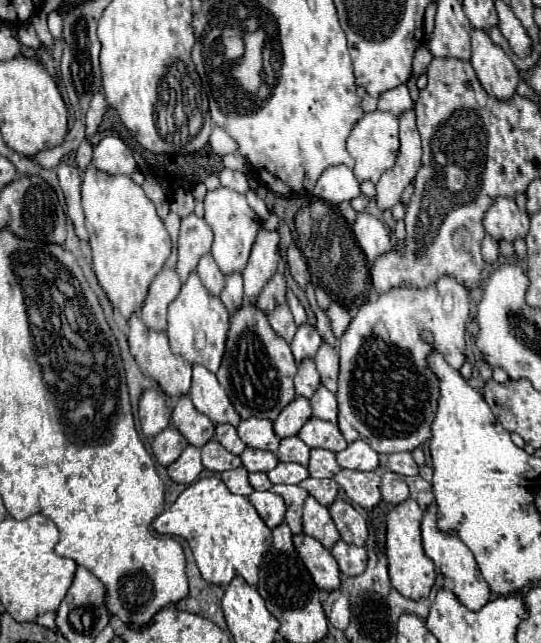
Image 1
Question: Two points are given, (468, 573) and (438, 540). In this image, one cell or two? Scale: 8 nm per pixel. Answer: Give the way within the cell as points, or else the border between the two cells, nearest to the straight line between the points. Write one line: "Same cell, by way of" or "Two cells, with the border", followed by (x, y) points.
Same cell, by way of (464, 574), (448, 553)

